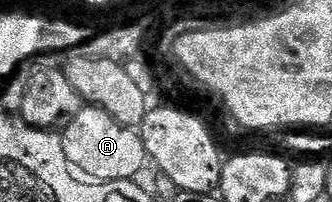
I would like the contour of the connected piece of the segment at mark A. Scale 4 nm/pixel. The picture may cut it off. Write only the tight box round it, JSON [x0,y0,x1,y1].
[60,107,147,185]

